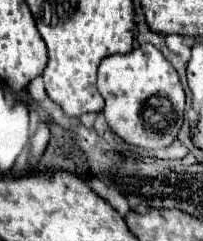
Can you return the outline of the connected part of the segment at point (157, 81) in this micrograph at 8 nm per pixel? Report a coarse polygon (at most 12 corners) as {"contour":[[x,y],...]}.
{"contour":[[152,44],[98,68],[104,116],[124,142],[170,146],[184,88]]}

